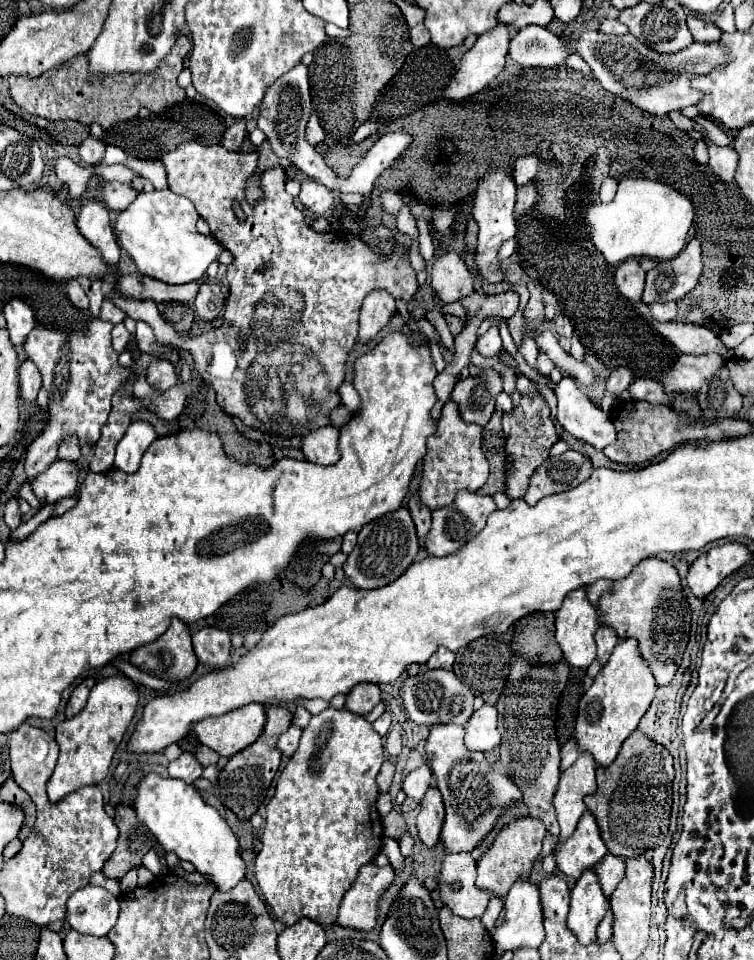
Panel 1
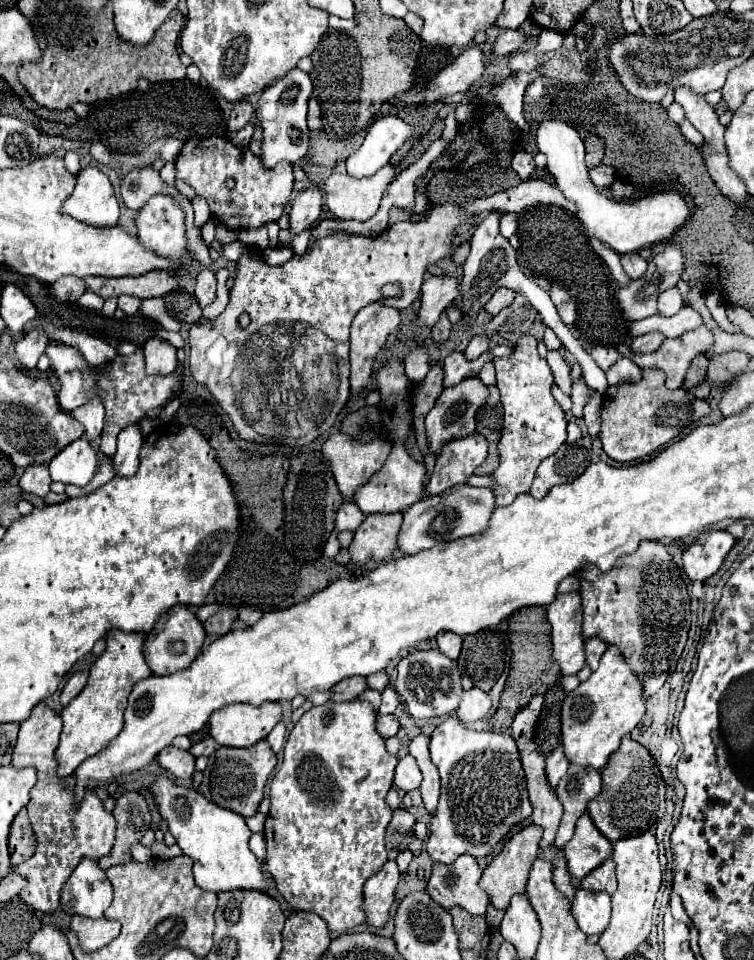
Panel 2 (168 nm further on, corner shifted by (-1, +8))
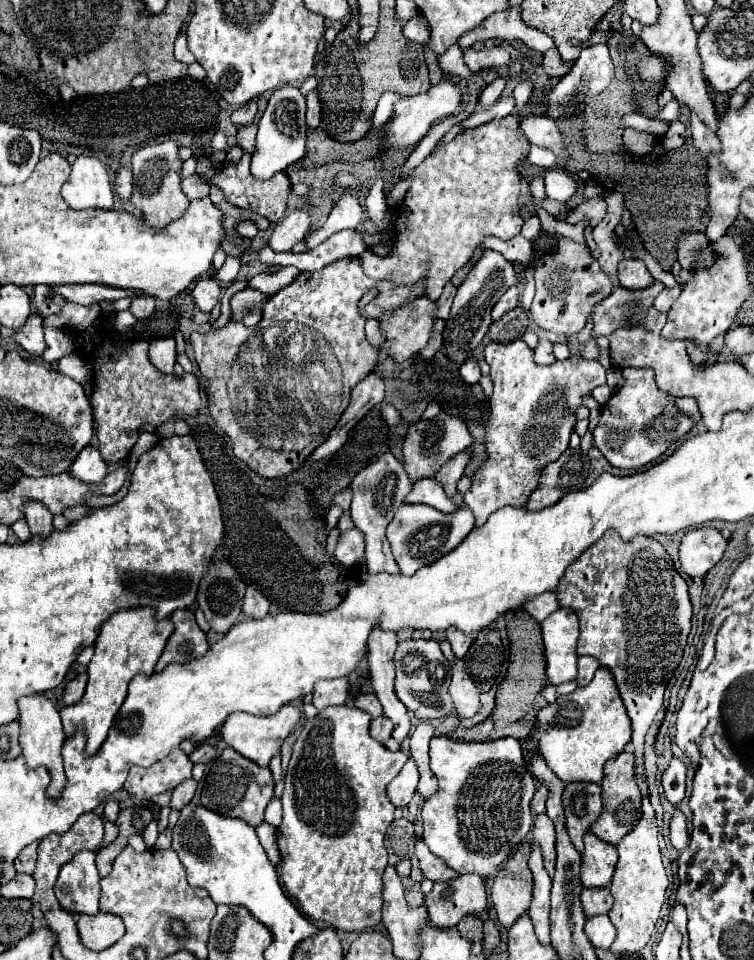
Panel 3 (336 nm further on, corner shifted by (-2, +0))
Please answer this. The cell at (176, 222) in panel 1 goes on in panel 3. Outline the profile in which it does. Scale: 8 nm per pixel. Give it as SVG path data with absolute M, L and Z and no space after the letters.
M338 231L318 247L306 253L274 253L270 247L258 251L258 261L268 265L294 265L300 271L318 271L342 257L358 257L366 251L362 235L356 231Z

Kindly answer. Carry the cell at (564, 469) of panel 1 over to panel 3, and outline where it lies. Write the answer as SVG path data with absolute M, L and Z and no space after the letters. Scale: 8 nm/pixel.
M566 449L558 461L550 463L542 475L536 491L530 495L526 509L540 511L558 503L564 495L582 489L590 473L590 459L582 449Z

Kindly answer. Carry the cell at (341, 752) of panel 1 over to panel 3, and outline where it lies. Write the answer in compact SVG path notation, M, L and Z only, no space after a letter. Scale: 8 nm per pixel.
M340 705L340 707L328 707L328 709L322 709L316 717L308 719L304 729L300 731L296 743L294 743L294 753L292 753L292 759L290 759L290 765L288 765L288 773L286 773L286 789L284 789L284 795L282 795L282 807L284 807L284 819L282 819L282 825L278 829L278 847L280 847L280 853L282 853L282 863L280 863L280 877L284 881L284 887L286 891L290 893L290 897L298 903L298 907L310 917L314 919L316 923L322 923L326 927L334 927L338 931L366 931L370 927L376 927L380 921L382 921L382 905L384 905L384 899L382 899L382 875L384 875L384 869L388 865L388 851L384 847L384 835L386 835L386 829L388 825L394 821L394 805L390 803L390 799L386 797L386 785L400 773L402 765L408 761L406 753L392 753L388 751L382 743L374 741L368 733L368 727L370 727L370 715L358 707L352 707L352 705Z

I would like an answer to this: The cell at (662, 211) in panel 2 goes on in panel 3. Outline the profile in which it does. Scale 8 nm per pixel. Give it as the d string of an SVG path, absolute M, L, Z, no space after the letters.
M528 115L522 119L520 129L530 143L540 145L540 147L548 147L556 155L556 165L564 167L568 151L564 147L562 133L558 131L554 119L546 117L546 115Z

